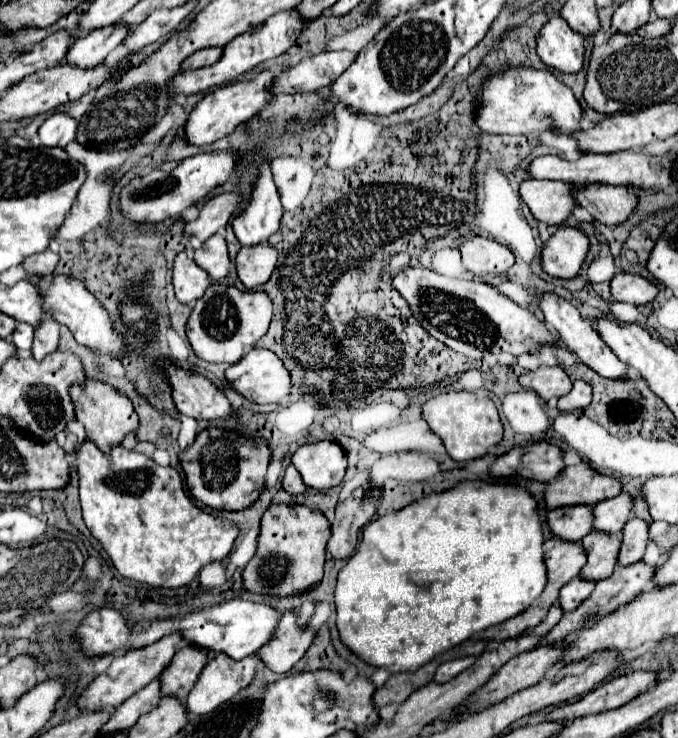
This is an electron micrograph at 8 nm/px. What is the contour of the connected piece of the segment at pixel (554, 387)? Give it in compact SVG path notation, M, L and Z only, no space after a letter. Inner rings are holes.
M539 366L533 372L523 372L519 376L519 384L523 388L535 390L545 402L553 396L563 396L571 390L571 380L559 366Z

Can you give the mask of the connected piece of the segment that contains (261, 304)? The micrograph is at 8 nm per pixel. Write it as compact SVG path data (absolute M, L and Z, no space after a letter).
M211 284L205 294L195 302L191 318L187 322L187 338L193 352L207 362L235 364L243 358L247 346L265 336L271 322L271 300L263 290L239 290L229 284Z

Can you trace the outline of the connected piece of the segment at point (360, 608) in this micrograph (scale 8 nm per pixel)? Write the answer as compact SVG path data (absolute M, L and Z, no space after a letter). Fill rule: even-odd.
M463 480L455 488L445 492L431 492L429 496L411 502L399 512L389 512L363 528L363 540L357 552L349 558L349 562L341 568L335 588L335 606L337 606L337 628L343 644L347 644L357 656L361 656L367 664L387 666L391 672L409 672L415 670L445 650L461 644L463 640L475 636L477 632L499 624L533 604L547 584L547 566L543 562L543 522L539 518L539 506L533 494L527 488L509 484L509 482L485 482L485 480Z

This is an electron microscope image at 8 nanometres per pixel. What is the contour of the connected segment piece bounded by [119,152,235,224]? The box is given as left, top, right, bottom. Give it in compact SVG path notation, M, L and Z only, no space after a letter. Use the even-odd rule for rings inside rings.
M209 152L209 154L197 154L191 158L185 158L171 172L153 170L145 176L137 176L119 194L121 214L127 220L137 222L137 224L145 224L145 222L155 224L167 218L175 218L185 208L203 200L215 186L223 184L231 174L233 164L235 164L235 158L231 152Z

